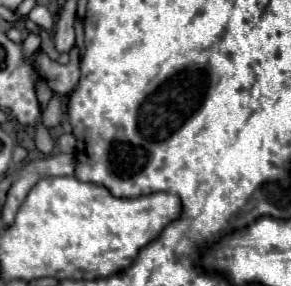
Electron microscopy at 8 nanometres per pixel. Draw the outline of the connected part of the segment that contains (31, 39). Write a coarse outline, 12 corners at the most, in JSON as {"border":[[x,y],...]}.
{"border":[[37,33],[23,41],[23,57],[31,57],[41,45]]}

